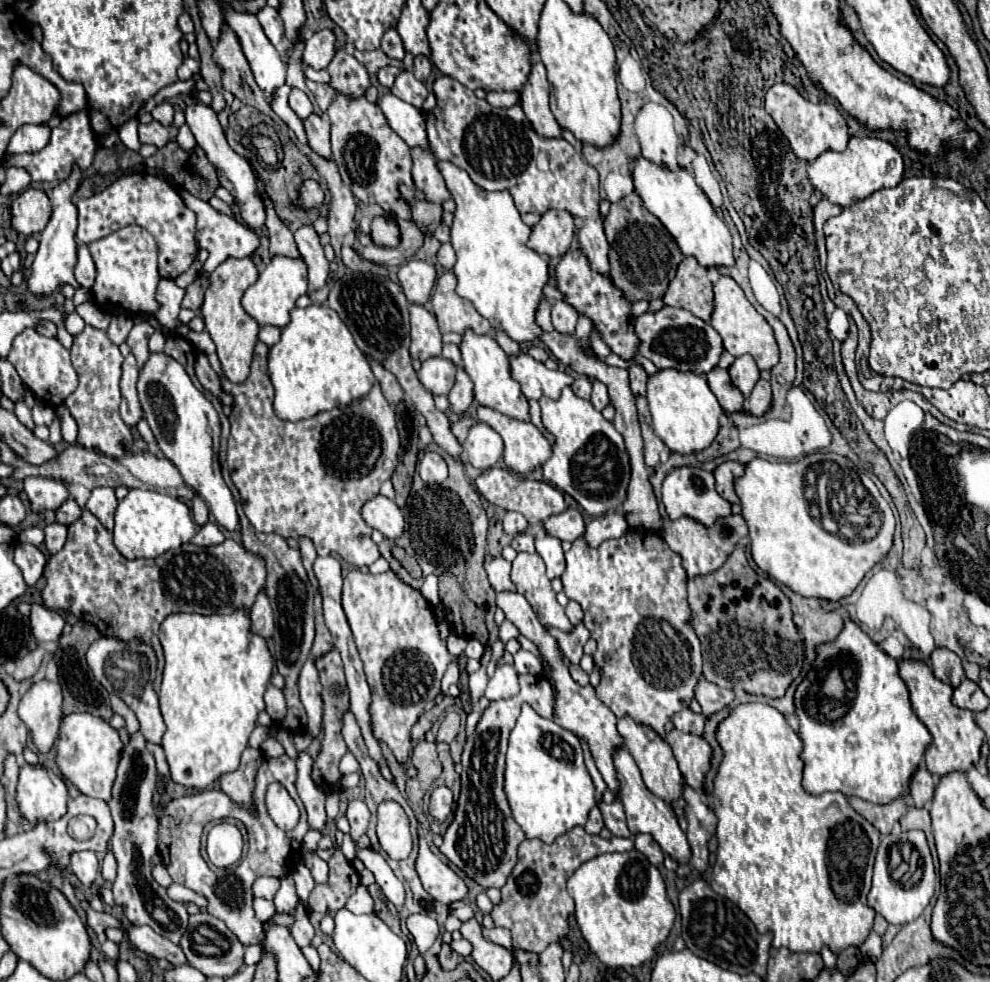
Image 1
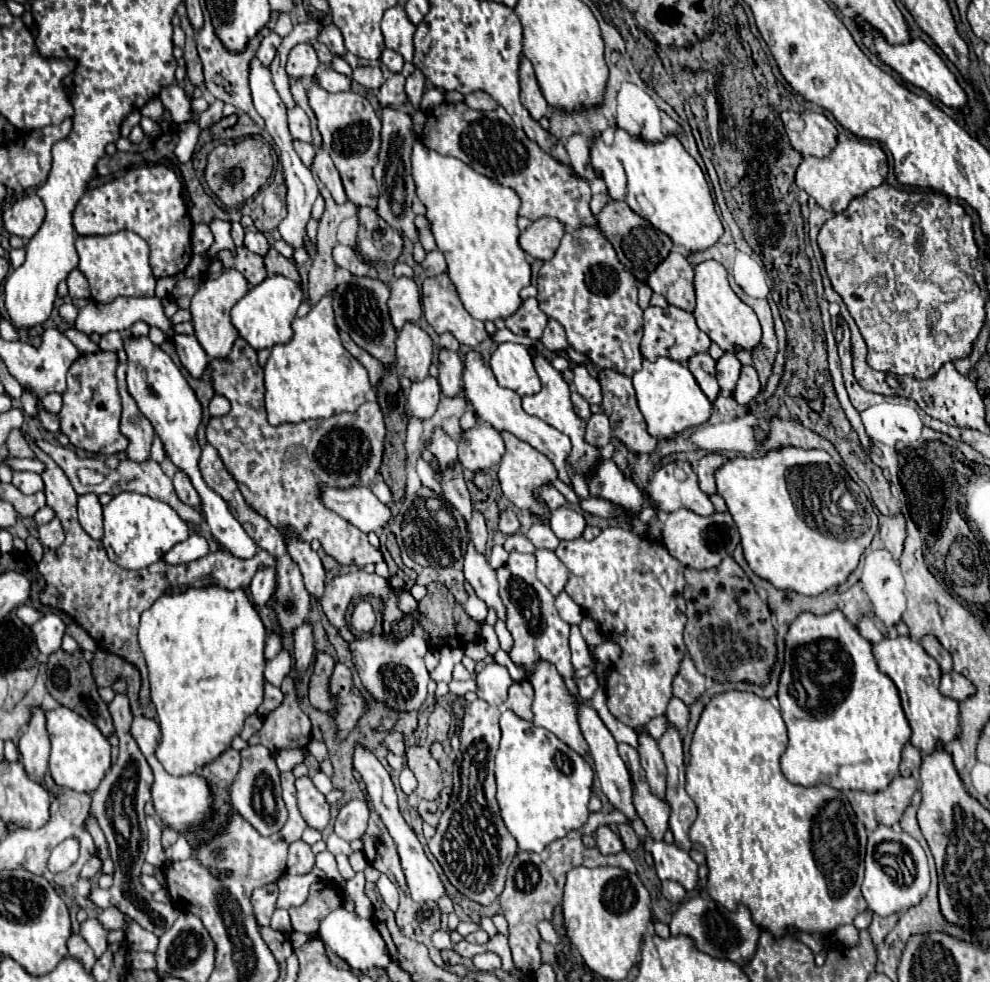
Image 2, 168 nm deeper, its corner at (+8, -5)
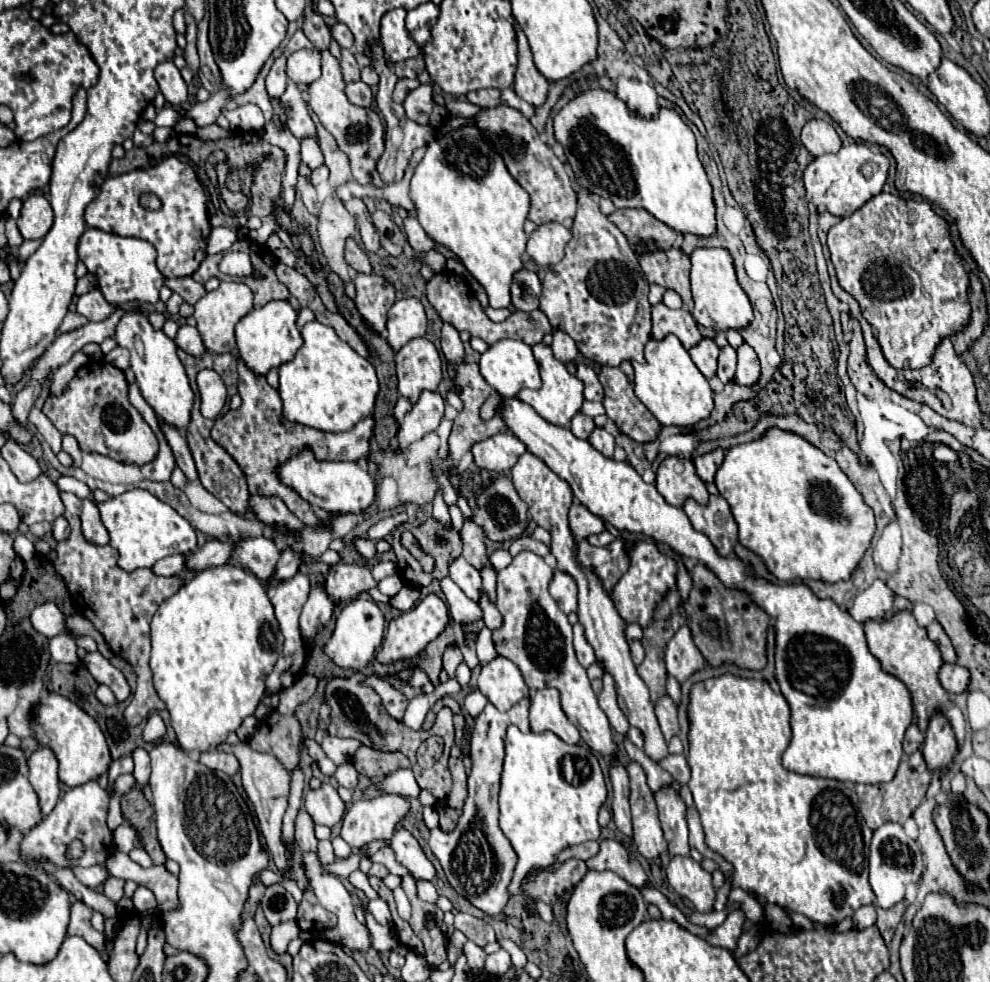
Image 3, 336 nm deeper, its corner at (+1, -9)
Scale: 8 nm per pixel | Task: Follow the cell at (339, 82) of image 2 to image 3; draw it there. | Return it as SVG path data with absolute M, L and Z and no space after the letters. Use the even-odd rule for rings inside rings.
M352 82L352 84L346 84L344 88L344 94L348 96L348 100L356 106L362 106L362 108L370 108L372 104L372 90L368 84L364 82Z

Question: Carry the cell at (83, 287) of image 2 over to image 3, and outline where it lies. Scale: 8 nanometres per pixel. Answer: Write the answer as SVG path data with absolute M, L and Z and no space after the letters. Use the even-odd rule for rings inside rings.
M98 288L82 294L76 304L78 304L78 312L82 316L86 316L88 320L96 320L96 322L108 318L114 312L114 306L110 306L104 300L104 296L102 296L102 292Z

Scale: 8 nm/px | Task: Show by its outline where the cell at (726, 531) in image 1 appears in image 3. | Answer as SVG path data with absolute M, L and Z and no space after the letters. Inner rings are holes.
M710 496L708 506L700 506L694 500L686 500L684 512L692 526L704 532L720 556L730 556L738 544L738 528L732 518L730 506L722 496Z

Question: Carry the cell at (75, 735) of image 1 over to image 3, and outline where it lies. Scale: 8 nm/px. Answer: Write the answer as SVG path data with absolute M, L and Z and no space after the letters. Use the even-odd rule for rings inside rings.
M54 692L44 696L40 704L34 708L32 724L42 728L42 732L36 738L40 744L54 750L60 762L58 776L66 786L72 788L72 786L86 784L88 780L98 780L98 776L108 772L112 758L100 726L96 724L96 720L92 720L82 708L72 704L68 698L58 696Z

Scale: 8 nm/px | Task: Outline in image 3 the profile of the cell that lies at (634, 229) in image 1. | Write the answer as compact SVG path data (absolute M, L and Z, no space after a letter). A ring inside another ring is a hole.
M622 208L616 210L608 216L612 224L620 228L620 232L626 236L630 248L634 254L644 254L644 252L658 252L658 250L668 250L674 240L676 232L656 220L650 212L644 208L634 210L634 208Z

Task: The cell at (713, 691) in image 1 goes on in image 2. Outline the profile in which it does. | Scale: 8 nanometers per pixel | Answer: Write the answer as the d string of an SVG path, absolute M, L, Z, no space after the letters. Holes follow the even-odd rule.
M689 654L681 658L679 672L673 678L673 694L681 698L685 704L691 704L705 692L705 676L695 668Z

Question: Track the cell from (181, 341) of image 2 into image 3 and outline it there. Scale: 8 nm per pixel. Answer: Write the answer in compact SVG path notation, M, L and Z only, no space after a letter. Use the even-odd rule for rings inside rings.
M182 326L182 328L178 330L176 346L180 346L182 350L186 350L188 354L192 354L192 356L196 356L196 358L198 358L198 356L202 356L202 354L206 352L204 342L202 342L202 338L200 338L198 330L196 330L196 328L192 328L192 326Z

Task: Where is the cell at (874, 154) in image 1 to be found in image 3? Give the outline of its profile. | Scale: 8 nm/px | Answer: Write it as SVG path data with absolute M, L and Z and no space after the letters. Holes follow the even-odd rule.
M860 142L842 146L836 154L818 156L804 170L804 186L808 200L812 200L816 206L822 206L834 216L850 216L858 208L862 208L870 198L882 192L888 178L888 166L890 160L882 152L876 152Z

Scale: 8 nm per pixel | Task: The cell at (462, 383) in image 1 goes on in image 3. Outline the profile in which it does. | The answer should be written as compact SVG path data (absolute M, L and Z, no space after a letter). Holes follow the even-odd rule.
M450 324L442 326L442 352L444 352L444 358L456 366L464 362L462 340L458 336L458 330Z

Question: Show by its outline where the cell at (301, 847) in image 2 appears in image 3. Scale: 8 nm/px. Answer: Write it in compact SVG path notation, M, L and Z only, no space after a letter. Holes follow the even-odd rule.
M300 810L296 818L296 846L300 852L316 852L316 836L314 836L314 822L308 812Z

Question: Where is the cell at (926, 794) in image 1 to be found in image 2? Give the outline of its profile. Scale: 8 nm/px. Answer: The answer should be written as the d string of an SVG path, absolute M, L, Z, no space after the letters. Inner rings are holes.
M907 742L905 748L903 748L903 754L901 754L899 772L903 776L909 776L909 774L913 774L917 770L917 766L921 766L921 752L911 742Z

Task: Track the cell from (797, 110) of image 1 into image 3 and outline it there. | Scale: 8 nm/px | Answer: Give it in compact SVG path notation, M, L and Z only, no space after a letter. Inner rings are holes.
M810 120L802 128L802 144L812 156L822 156L822 154L838 152L842 140L832 124L824 120Z

